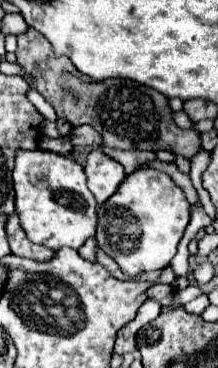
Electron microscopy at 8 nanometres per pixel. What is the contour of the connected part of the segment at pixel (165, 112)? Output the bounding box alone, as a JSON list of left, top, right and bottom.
[16,28,202,160]

